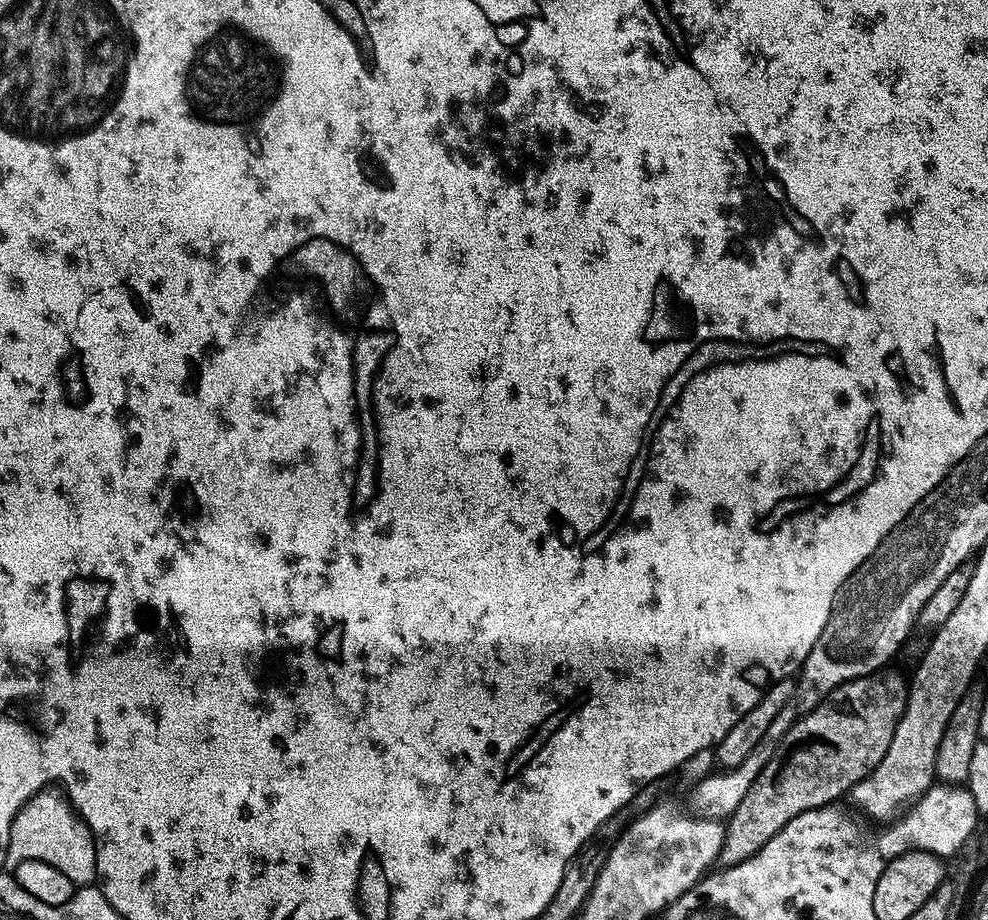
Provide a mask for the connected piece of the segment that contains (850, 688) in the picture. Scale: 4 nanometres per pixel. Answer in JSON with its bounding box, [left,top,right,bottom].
[719,671,910,865]

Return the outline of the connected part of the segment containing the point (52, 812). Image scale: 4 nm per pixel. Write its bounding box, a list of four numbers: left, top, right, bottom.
[3,790,97,887]

